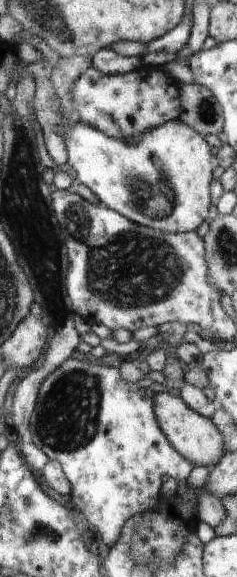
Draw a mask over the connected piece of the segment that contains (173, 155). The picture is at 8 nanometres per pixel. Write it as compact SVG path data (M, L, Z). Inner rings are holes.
M170 120L150 132L142 134L138 142L112 138L92 124L76 122L63 139L67 150L66 167L74 175L77 183L84 184L101 200L102 205L142 226L160 232L184 233L197 231L210 212L210 180L212 180L212 156L208 144L188 124Z

